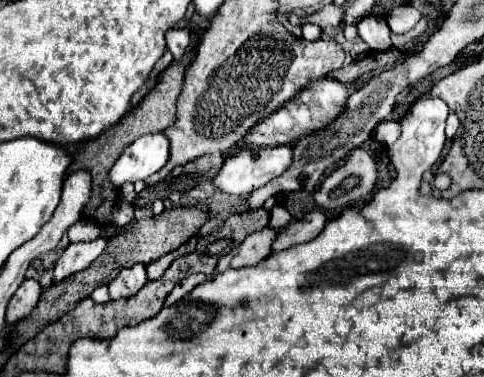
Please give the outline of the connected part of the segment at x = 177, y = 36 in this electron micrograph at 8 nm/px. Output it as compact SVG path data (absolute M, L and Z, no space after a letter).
M170 29L166 35L166 47L174 59L186 55L186 49L190 47L190 29Z

